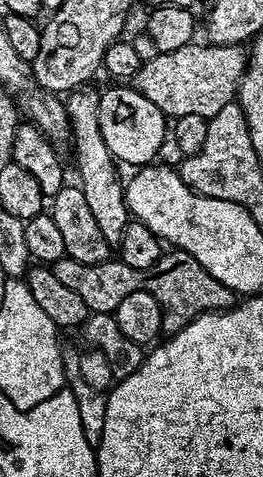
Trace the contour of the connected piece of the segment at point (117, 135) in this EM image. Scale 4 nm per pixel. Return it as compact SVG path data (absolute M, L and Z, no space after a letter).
M115 84L112 90L103 90L99 95L99 115L101 116L101 136L105 136L105 144L109 144L109 152L120 163L128 162L131 166L143 166L146 162L155 162L159 157L161 140L165 140L165 132L169 122L153 104L153 100L145 100L134 85Z

